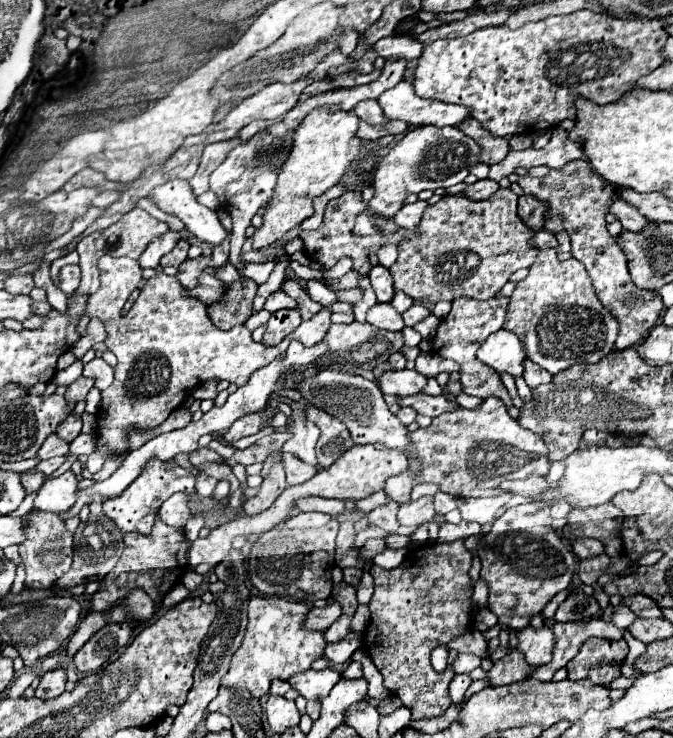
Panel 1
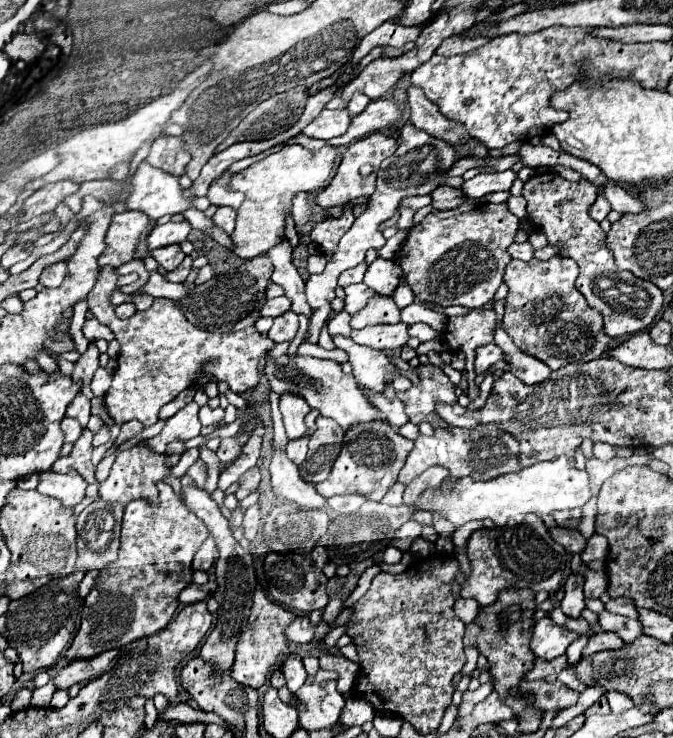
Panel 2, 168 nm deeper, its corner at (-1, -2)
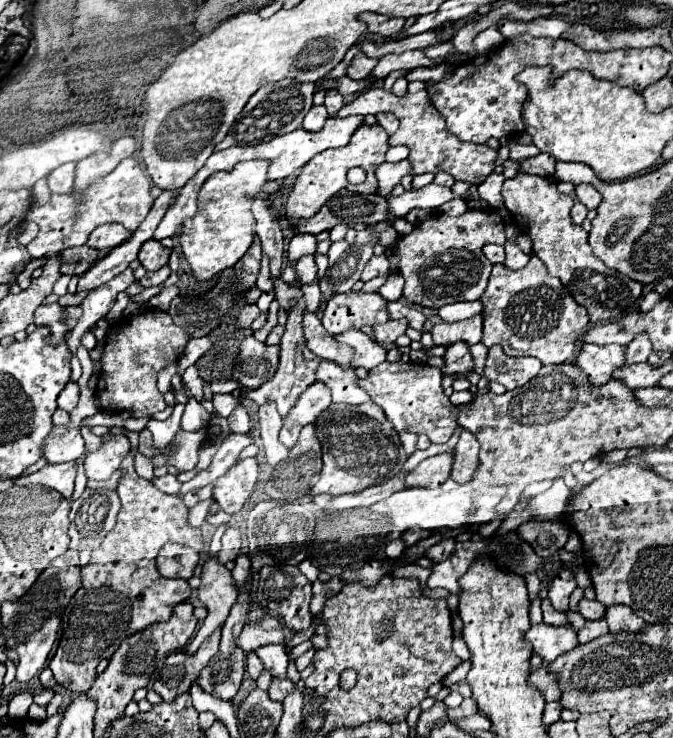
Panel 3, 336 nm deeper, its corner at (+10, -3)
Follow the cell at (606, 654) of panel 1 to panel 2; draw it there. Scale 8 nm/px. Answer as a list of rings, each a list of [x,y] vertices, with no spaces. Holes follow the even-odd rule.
[[[599,632],[589,638],[589,644],[583,648],[583,658],[589,658],[591,654],[595,654],[599,650],[619,650],[623,646],[625,646],[625,642],[619,640],[619,636],[615,636],[615,632]]]

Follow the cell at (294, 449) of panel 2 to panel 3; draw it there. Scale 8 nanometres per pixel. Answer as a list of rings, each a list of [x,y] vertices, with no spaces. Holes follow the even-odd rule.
[[[314,381],[296,401],[296,405],[290,409],[290,413],[284,417],[284,427],[280,431],[280,441],[292,449],[292,445],[296,443],[300,429],[308,423],[312,423],[328,405],[332,403],[330,399],[330,389],[320,383]]]

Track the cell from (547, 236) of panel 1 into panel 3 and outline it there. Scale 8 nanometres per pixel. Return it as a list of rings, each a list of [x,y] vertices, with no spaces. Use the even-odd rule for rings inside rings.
[[[488,243],[488,245],[484,245],[484,251],[482,251],[484,255],[486,255],[486,259],[490,261],[490,263],[504,263],[504,247],[502,245],[492,245],[492,243]]]

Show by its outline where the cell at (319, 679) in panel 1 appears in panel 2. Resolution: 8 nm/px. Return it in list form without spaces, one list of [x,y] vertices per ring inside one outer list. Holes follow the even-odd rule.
[[[289,656],[287,664],[283,664],[281,670],[283,670],[285,676],[289,676],[289,680],[287,680],[289,692],[295,694],[305,684],[305,676],[307,676],[307,672],[305,672],[305,668],[301,664],[301,658],[299,656]]]

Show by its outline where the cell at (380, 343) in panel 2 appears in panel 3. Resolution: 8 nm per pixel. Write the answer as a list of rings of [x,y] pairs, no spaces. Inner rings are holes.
[[[398,319],[398,321],[386,321],[384,325],[376,325],[374,327],[374,333],[376,333],[376,341],[378,343],[388,343],[392,345],[400,335],[404,335],[404,331],[408,329],[408,321],[404,319]]]

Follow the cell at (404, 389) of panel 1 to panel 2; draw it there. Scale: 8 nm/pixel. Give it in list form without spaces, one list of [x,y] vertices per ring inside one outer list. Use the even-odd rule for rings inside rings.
[[[335,336],[333,344],[347,352],[349,364],[353,366],[355,380],[363,384],[363,388],[367,390],[383,392],[401,374],[401,370],[395,364],[391,364],[387,356],[377,356],[377,354],[383,354],[379,350],[359,346],[345,336]]]

